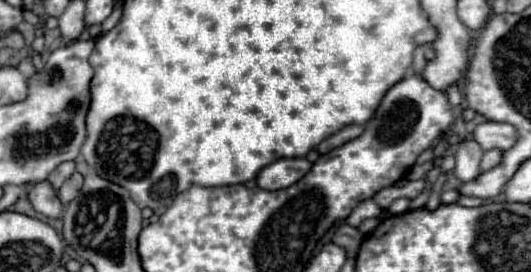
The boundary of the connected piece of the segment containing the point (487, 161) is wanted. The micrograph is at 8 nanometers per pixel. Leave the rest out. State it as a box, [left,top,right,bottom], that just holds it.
[482,149,502,171]

